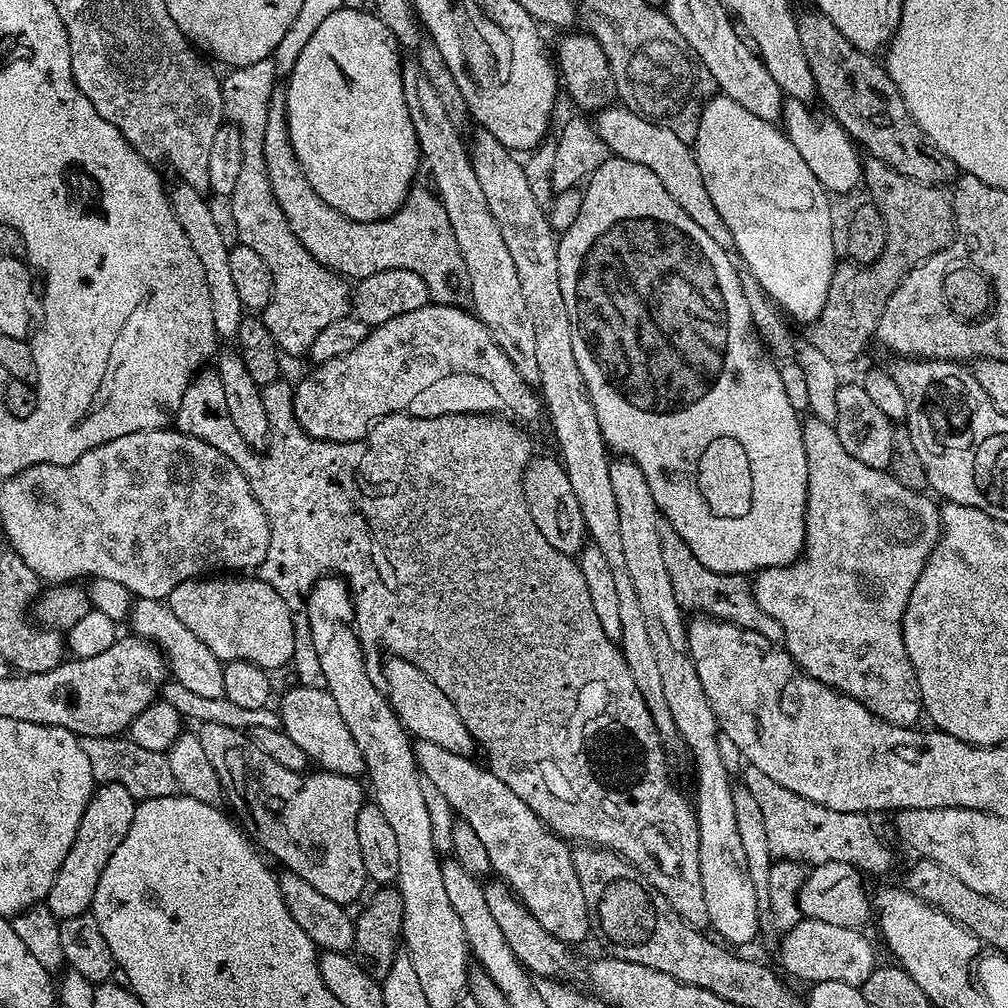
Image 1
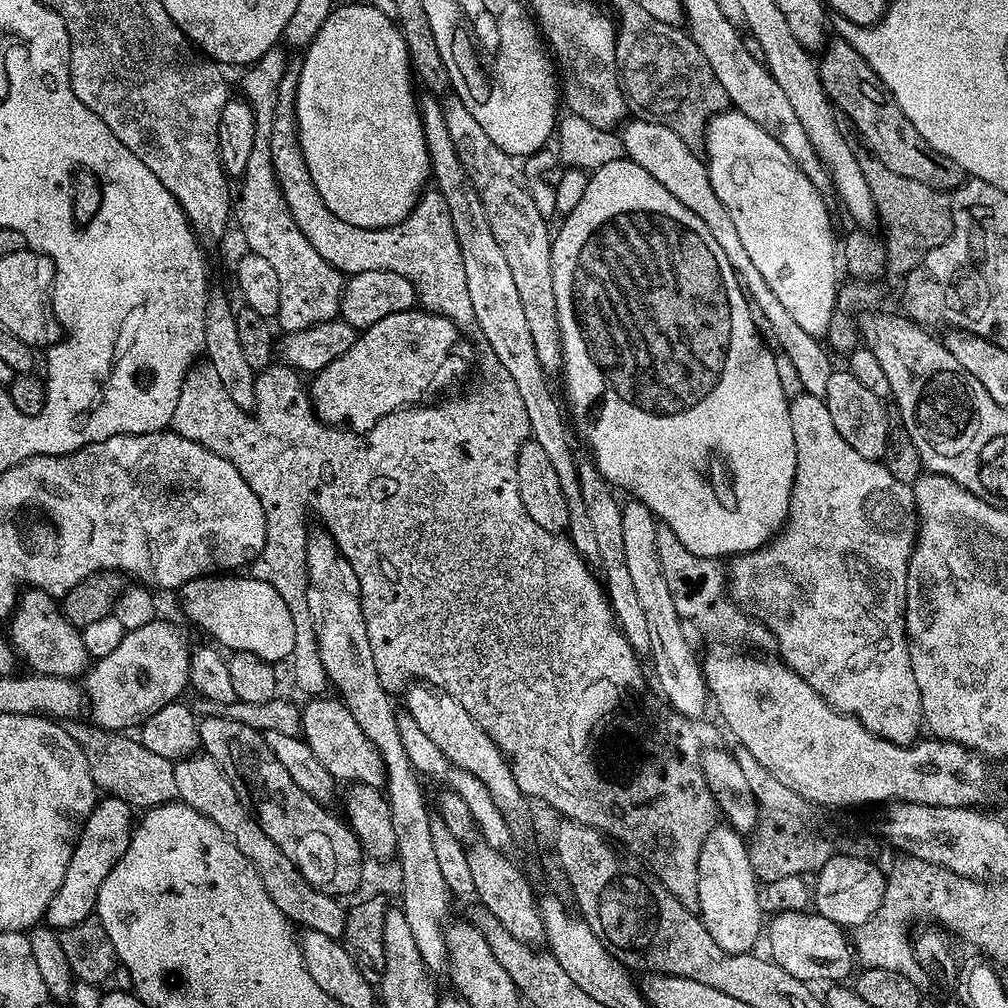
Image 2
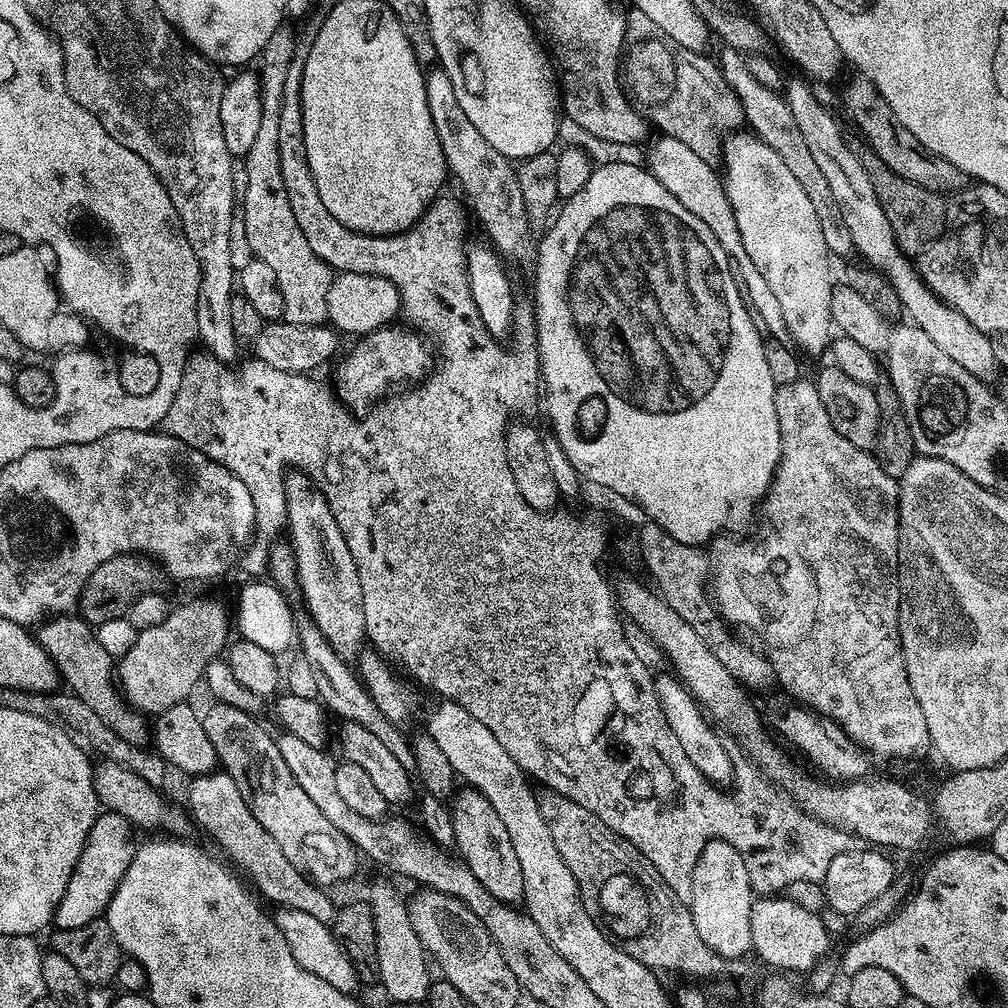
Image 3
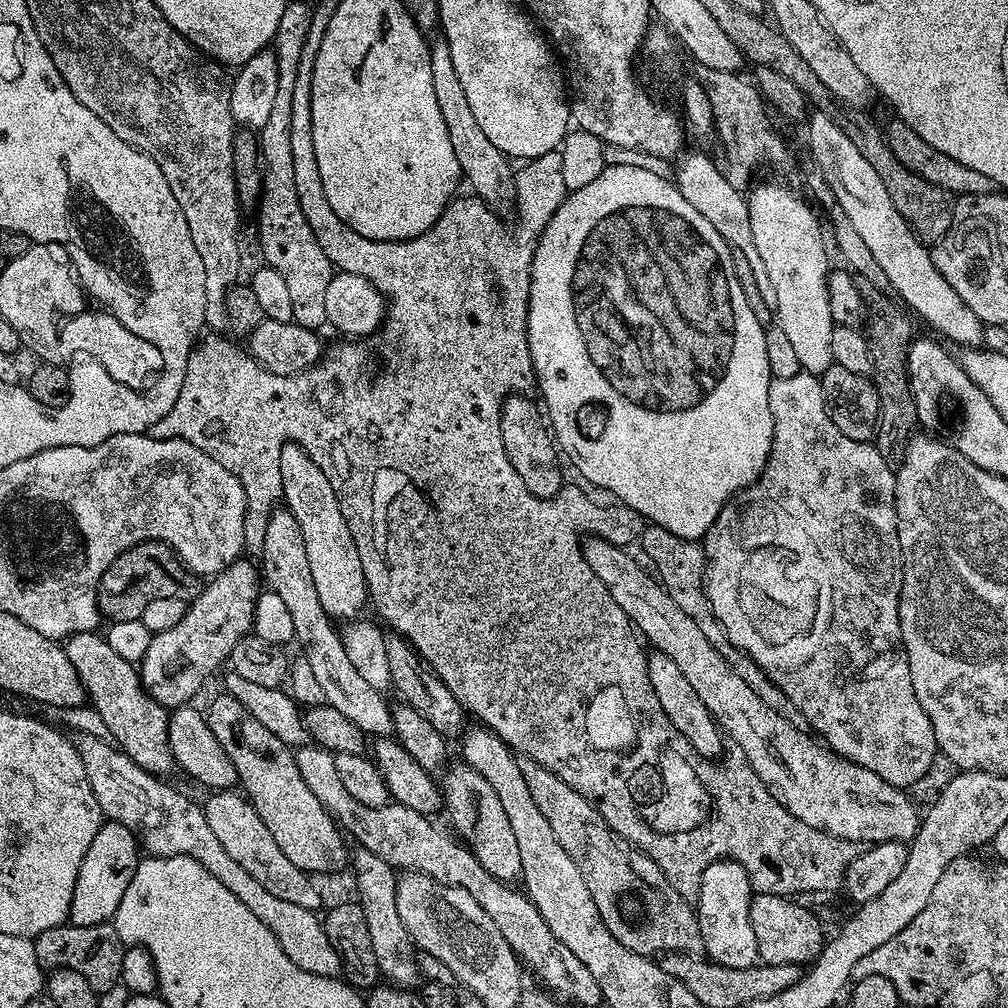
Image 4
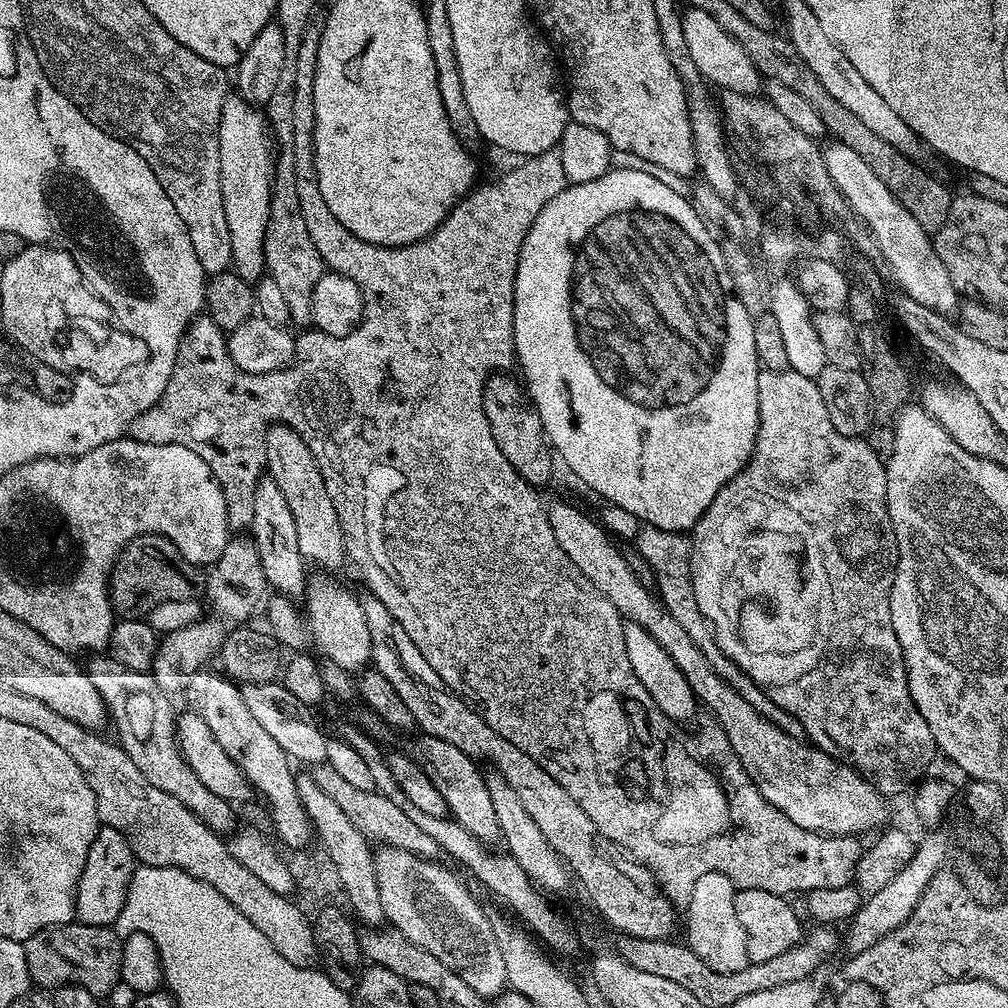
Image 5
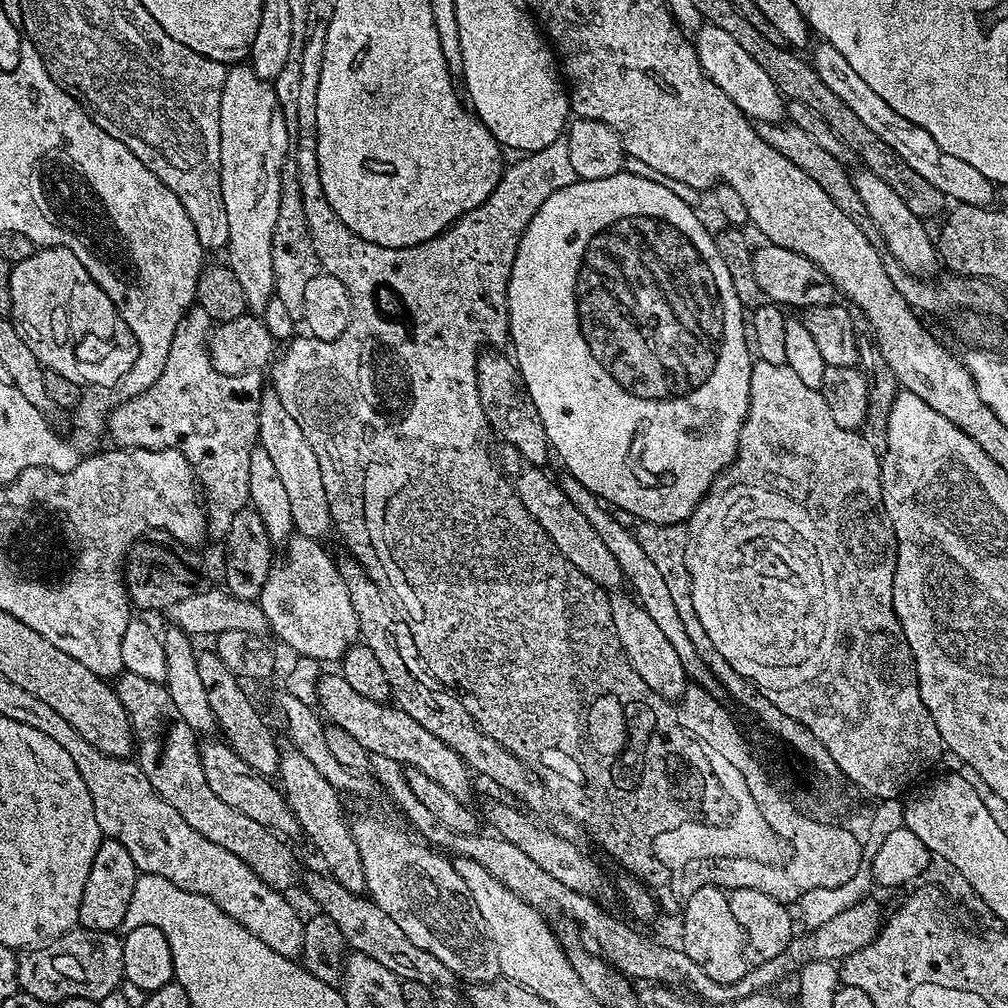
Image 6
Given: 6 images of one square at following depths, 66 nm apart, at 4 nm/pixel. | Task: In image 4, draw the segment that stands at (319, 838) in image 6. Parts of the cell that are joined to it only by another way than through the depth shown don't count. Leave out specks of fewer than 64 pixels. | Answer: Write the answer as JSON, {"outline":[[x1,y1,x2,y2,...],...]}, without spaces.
{"outline":[[357,847,355,851,350,856,350,869,356,876,358,903,362,914,366,916,366,930,370,930,370,946,374,946,376,965,380,968,381,977,389,985,411,989,412,983,421,979,421,974,415,963,414,948,406,926,402,926,402,918,398,918,397,873,391,864,370,854,365,848]]}

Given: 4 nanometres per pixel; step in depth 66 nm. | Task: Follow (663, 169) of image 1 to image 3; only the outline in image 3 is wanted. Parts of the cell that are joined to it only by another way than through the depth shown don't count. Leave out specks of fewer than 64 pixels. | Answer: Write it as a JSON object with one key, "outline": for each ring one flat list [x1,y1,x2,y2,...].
{"outline":[[663,134,657,137,652,149,648,148,646,152,648,171,658,178,658,182,662,182,662,186,666,186,666,190,670,190,670,194,674,194,674,198,678,198,678,202,682,202,682,206,686,206,686,210,690,210,690,214,694,214,694,218,706,222,710,234,718,238,722,250,733,265,744,260,746,246,742,246,742,234,738,234,738,222,734,222,734,210,726,198,721,173,717,169,715,172,709,161,698,158,698,154,694,154,686,142,678,142,678,138]]}

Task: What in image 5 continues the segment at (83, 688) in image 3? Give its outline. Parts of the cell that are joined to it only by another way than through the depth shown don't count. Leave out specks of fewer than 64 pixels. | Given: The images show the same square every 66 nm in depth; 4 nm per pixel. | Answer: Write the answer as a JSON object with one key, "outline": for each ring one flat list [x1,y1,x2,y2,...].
{"outline":[[96,654,91,658,93,660,86,664,88,677,90,682,94,682,94,690,102,694,111,727,116,727,115,739,130,762,142,770,150,786,158,786,158,790,166,790,170,798,178,798,178,802,182,802,182,806,193,812,211,832,231,833,237,827,237,809,227,800,218,798,218,794,210,794,180,753,180,743,176,740,178,712,172,709,168,701,171,700,169,693,158,686,155,676,130,670,111,655]]}

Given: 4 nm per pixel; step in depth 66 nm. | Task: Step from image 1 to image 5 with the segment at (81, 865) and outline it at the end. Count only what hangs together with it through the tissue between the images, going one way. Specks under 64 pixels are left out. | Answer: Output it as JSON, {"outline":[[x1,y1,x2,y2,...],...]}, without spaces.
{"outline":[[100,827,90,846,90,854,86,854,82,878,78,878,75,919,82,924,103,928,115,925,118,914,122,914,128,887,137,867,136,855,130,850,130,842,121,832,113,828]]}

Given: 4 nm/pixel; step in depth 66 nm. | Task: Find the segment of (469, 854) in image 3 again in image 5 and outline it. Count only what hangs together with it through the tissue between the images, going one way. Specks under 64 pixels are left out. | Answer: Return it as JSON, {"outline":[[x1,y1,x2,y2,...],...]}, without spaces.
{"outline":[[424,736,421,739,420,756,418,763,424,767,425,774,434,782,434,790,442,794,446,802,451,819,457,820,474,838,478,838,483,844,495,845,495,840,501,839,498,814,494,814,494,798,490,798,490,790,485,773,480,773,481,765,471,760,458,746,450,746,450,742,442,742,442,738]]}

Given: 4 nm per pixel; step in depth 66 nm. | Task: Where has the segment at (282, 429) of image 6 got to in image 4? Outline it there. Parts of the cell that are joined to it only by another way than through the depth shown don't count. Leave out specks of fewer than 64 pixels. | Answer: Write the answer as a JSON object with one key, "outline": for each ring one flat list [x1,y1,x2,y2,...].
{"outline":[[291,442,280,448,280,496,284,500,283,507,293,516,300,531,311,581,322,610,329,618,359,617,360,607,366,601,364,571,360,568,358,550,332,489,331,479,304,449]]}

